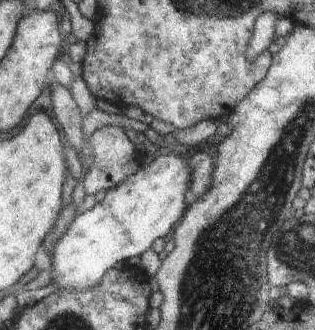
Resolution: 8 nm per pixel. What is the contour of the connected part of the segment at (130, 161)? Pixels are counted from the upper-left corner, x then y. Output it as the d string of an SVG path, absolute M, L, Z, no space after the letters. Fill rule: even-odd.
M106 125L97 128L91 135L89 142L92 147L92 166L88 169L84 180L87 195L95 195L100 189L109 189L123 183L125 179L138 172L141 167L142 156L136 145L129 140L123 128Z

